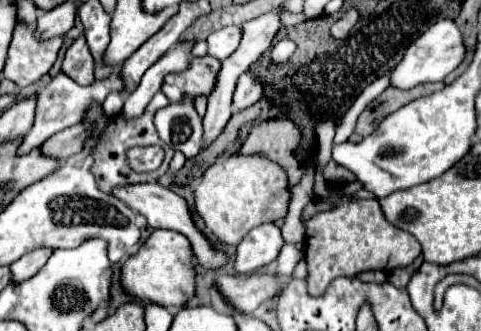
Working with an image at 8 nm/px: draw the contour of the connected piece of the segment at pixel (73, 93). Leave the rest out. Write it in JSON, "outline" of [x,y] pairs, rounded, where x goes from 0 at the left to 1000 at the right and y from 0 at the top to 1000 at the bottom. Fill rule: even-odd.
{"outline":[[[239,215],[227,239],[218,239],[218,245],[198,245],[193,257],[181,257],[181,263],[160,257],[160,251],[156,251],[152,239],[143,239],[135,221],[123,221],[119,233],[106,239],[106,251],[102,251],[89,275],[81,275],[81,293],[77,293],[81,305],[77,305],[77,329],[73,329],[69,384],[64,384],[64,390],[52,402],[52,414],[44,420],[35,462],[40,462],[40,468],[52,468],[52,462],[69,456],[73,444],[89,438],[89,426],[98,426],[106,408],[114,408],[114,402],[131,396],[131,390],[139,390],[139,384],[164,372],[189,311],[198,311],[198,305],[202,305],[202,311],[206,311],[206,305],[214,311],[214,299],[222,293],[227,275],[247,275],[247,281],[252,281],[252,269],[256,269],[256,245],[252,245],[252,233],[247,233],[247,215]]]}

